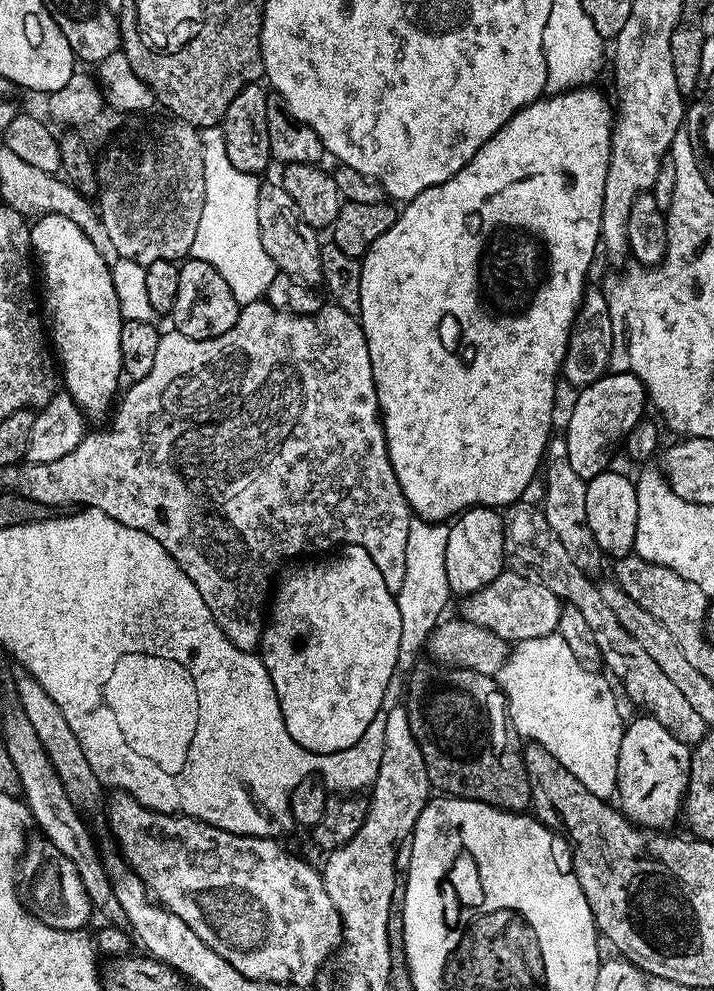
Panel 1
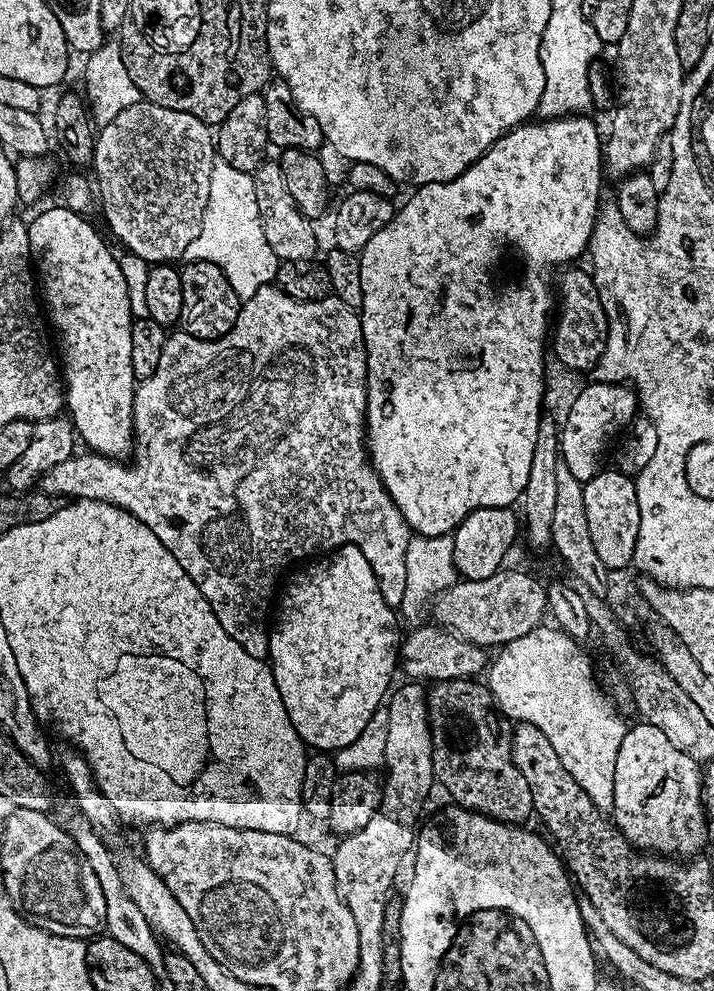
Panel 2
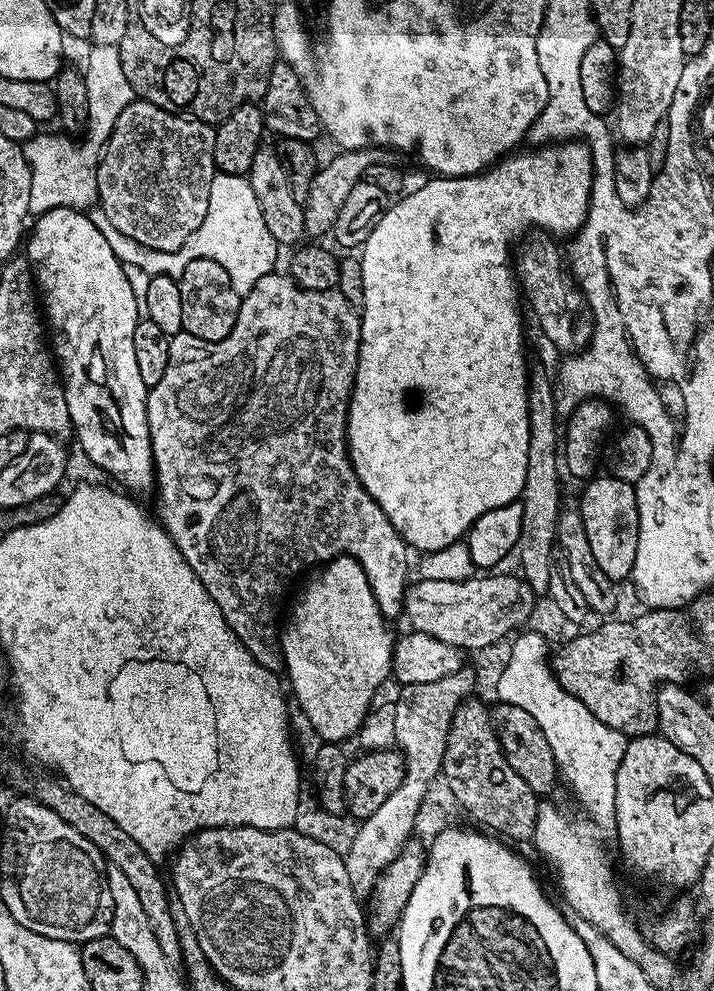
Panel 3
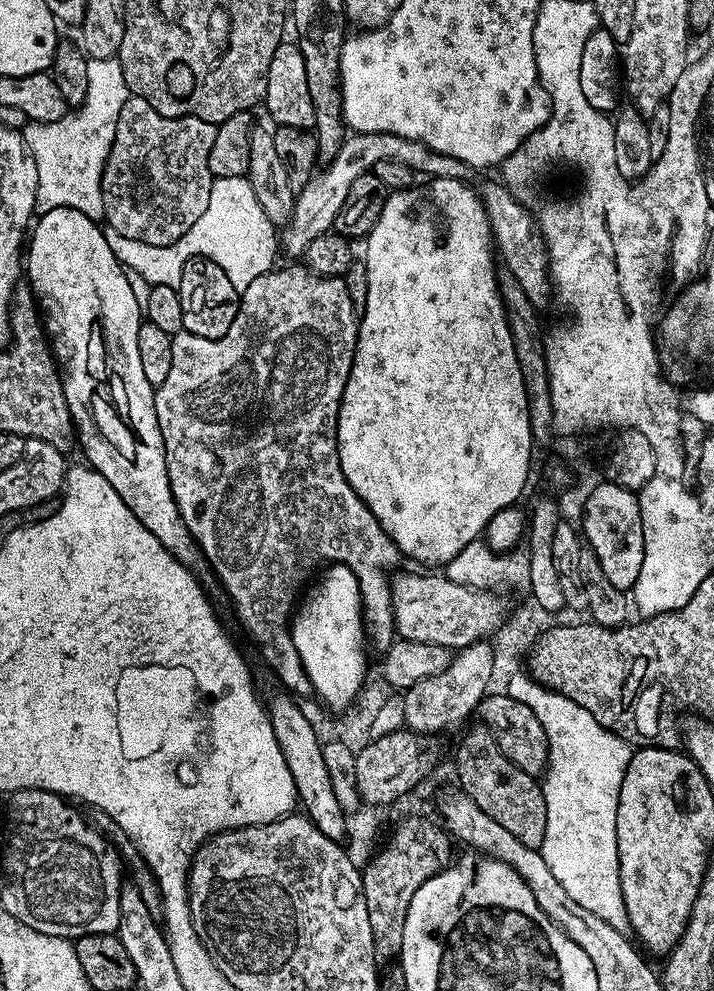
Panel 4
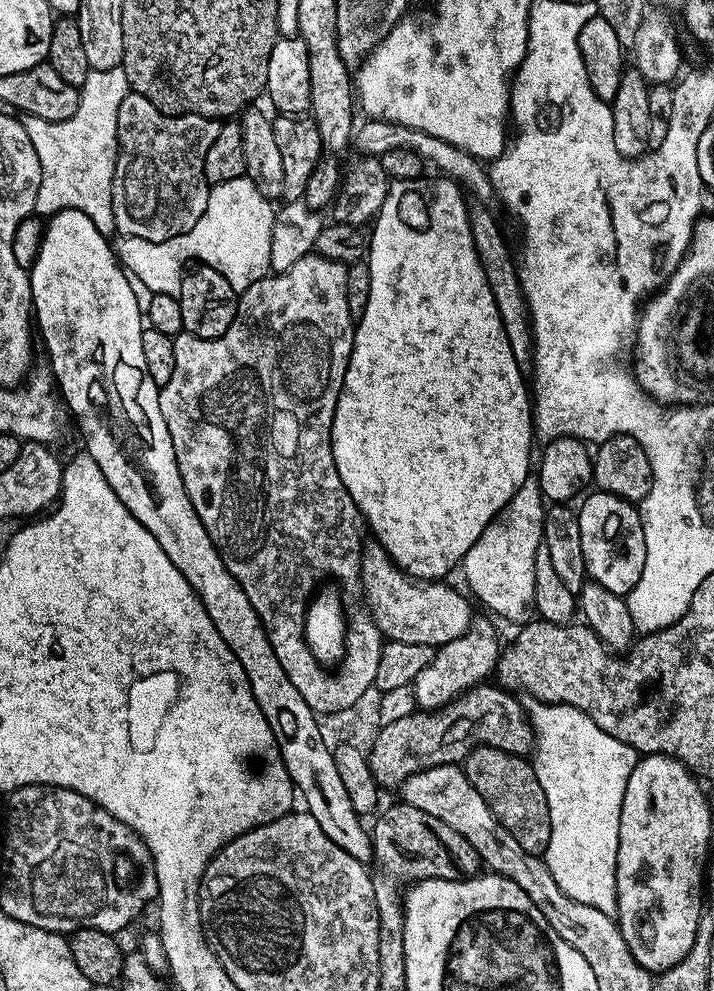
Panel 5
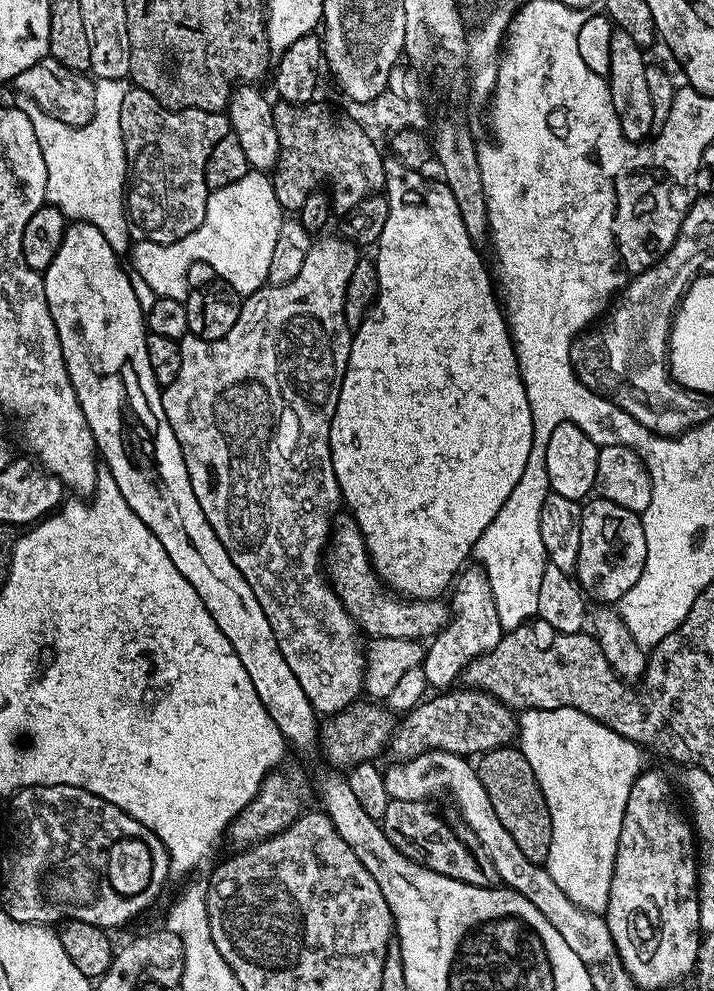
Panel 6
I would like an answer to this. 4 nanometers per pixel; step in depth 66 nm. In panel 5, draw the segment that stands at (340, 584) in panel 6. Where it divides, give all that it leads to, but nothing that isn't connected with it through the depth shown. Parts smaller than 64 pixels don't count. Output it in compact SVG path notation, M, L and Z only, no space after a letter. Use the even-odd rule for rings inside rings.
M365 543L360 561L360 574L364 602L372 611L374 622L385 641L414 642L414 646L430 646L437 649L446 642L454 642L454 638L462 638L462 634L466 634L470 622L474 619L474 611L472 612L471 606L468 605L467 595L464 597L458 589L444 584L448 582L421 582L412 579L398 565L392 563L392 559L386 554L381 544Z

